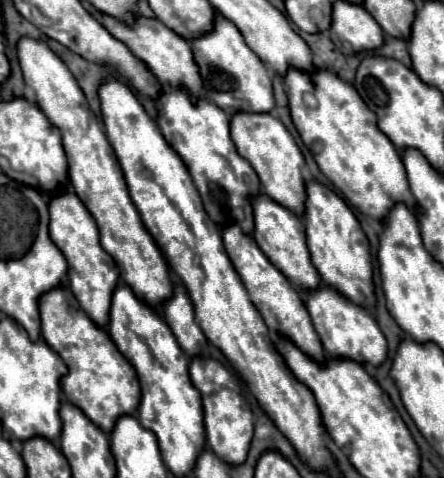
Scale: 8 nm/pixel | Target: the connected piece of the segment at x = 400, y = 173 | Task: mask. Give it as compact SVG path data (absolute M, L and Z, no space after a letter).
M290 67L284 75L284 85L288 89L288 105L292 121L304 141L304 145L314 155L320 171L328 177L328 181L362 213L382 221L394 203L406 203L410 209L416 209L416 199L410 195L406 169L402 165L400 153L390 143L390 139L378 131L376 115L366 107L358 91L340 79L330 69L314 69L314 71L298 71Z

